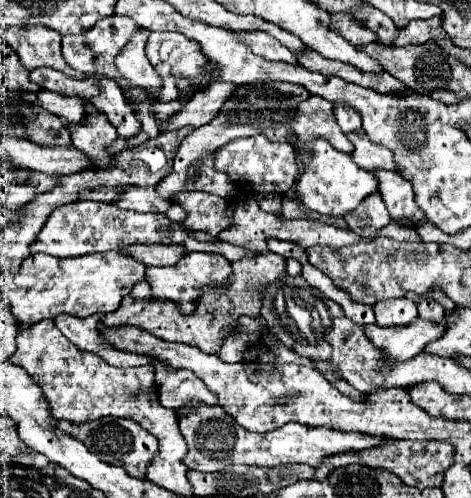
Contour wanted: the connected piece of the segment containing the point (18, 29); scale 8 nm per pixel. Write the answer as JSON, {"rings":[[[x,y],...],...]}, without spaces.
{"rings":[[[12,26],[6,29],[6,42],[14,48],[26,68],[54,68],[68,76],[84,76],[72,70],[60,52],[60,34],[44,26]]]}

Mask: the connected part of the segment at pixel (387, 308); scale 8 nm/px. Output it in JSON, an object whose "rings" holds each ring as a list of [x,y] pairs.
{"rings":[[[396,298],[396,300],[382,300],[380,304],[374,304],[376,324],[386,326],[406,326],[412,324],[412,320],[418,318],[416,304],[410,298]]]}

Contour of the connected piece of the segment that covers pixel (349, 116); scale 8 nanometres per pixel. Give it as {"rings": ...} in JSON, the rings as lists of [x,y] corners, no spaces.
{"rings":[[[336,104],[334,106],[334,114],[336,114],[336,120],[338,120],[338,126],[348,134],[348,132],[356,132],[362,128],[362,120],[358,116],[358,112],[350,106],[342,106],[342,104]]]}

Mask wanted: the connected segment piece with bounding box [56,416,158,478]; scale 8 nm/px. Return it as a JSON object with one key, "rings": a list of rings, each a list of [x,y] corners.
{"rings":[[[108,416],[106,420],[94,420],[94,422],[84,422],[84,424],[72,424],[60,420],[56,424],[58,430],[62,430],[66,436],[72,436],[80,442],[86,444],[88,450],[92,450],[100,460],[112,464],[112,466],[122,466],[130,476],[134,478],[144,478],[146,476],[146,466],[154,458],[158,450],[158,440],[152,436],[148,430],[144,430],[136,420],[128,418],[112,418]]]}

